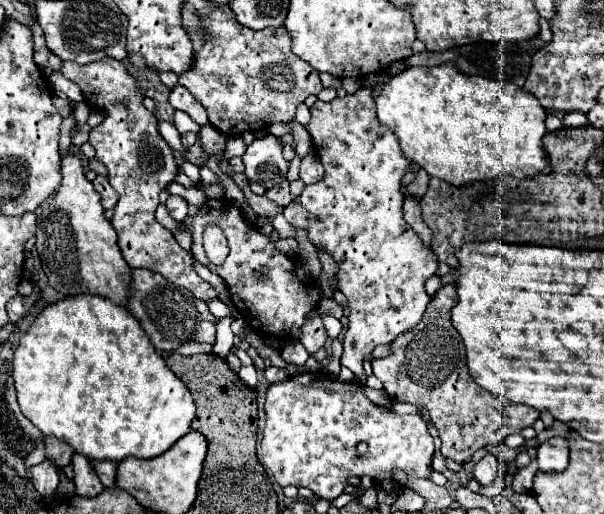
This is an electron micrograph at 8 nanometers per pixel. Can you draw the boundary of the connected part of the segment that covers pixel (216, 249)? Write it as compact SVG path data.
M216 225L208 226L203 233L203 244L208 259L216 265L222 264L228 253L228 242L222 230Z

